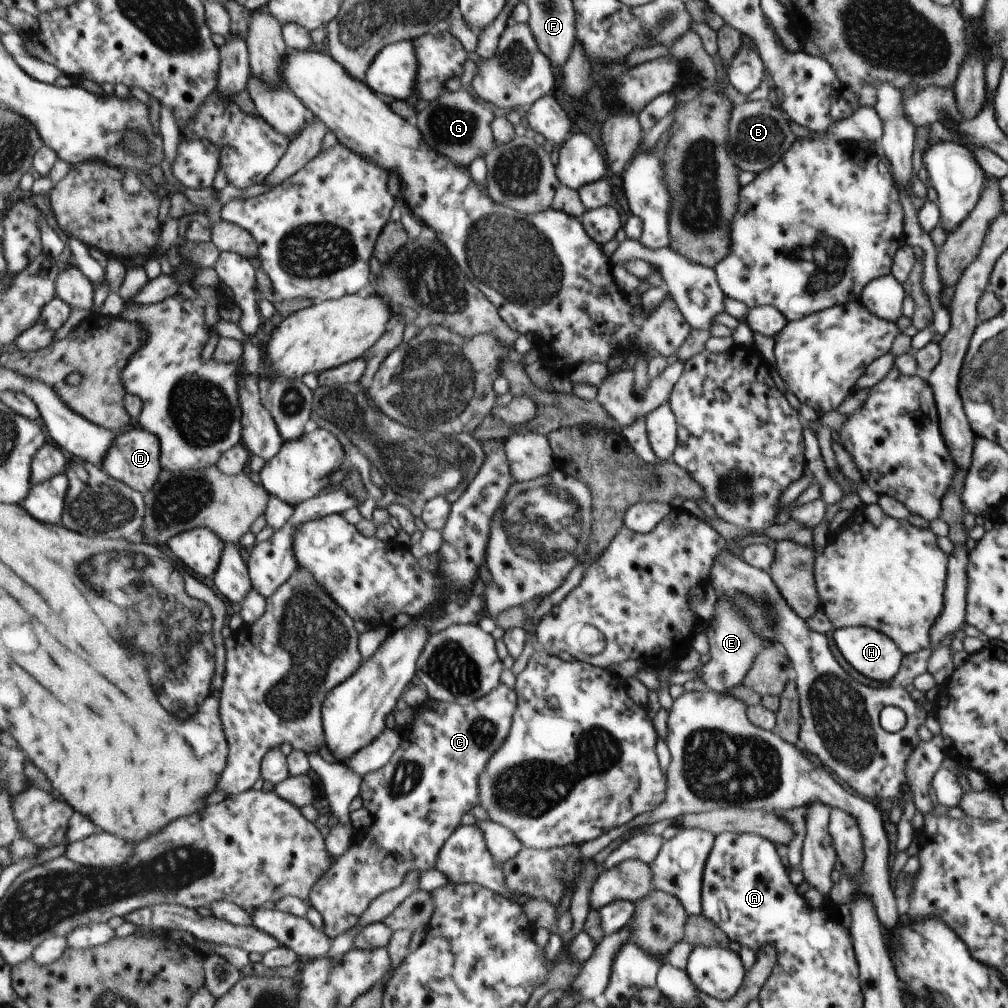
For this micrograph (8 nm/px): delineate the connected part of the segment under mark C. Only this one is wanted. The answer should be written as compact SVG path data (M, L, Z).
M504 684L471 704L447 704L443 714L435 712L428 703L416 708L414 721L400 730L399 746L391 758L381 768L362 776L359 798L371 816L371 824L358 834L347 856L332 857L331 866L311 891L309 902L321 913L324 931L332 939L354 929L369 902L382 892L398 887L406 872L434 868L461 816L478 804L478 776L485 770L490 756L505 742L515 710L517 696L514 689Z

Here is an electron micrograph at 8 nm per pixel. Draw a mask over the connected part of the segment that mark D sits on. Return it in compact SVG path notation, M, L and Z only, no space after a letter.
M136 425L128 432L116 435L116 439L106 452L102 462L102 469L110 474L115 480L120 480L131 488L147 494L153 490L158 482L159 475L162 474L162 443L159 437L147 429Z

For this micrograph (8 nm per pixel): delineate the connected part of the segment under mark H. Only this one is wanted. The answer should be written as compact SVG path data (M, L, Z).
M843 627L835 629L833 632L835 646L837 646L841 656L859 674L863 674L871 680L877 682L889 682L895 672L899 670L903 654L897 645L886 634L879 632L878 629L869 627Z

